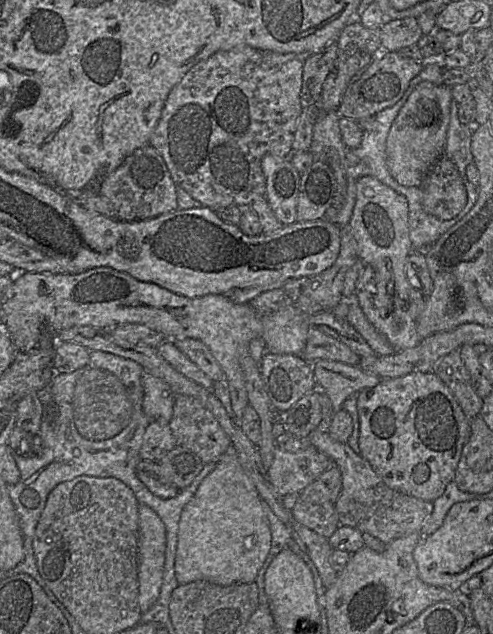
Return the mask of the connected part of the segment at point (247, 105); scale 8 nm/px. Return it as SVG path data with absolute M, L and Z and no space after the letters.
M242 46L230 50L219 50L207 59L196 63L176 84L168 94L161 116L153 130L149 145L154 147L164 159L174 183L183 188L192 198L201 203L202 207L209 207L213 211L221 207L249 207L252 201L266 194L266 179L261 168L264 155L273 155L288 159L291 155L296 131L296 123L303 111L300 94L302 88L304 58L296 53L278 53L260 50L250 46Z

